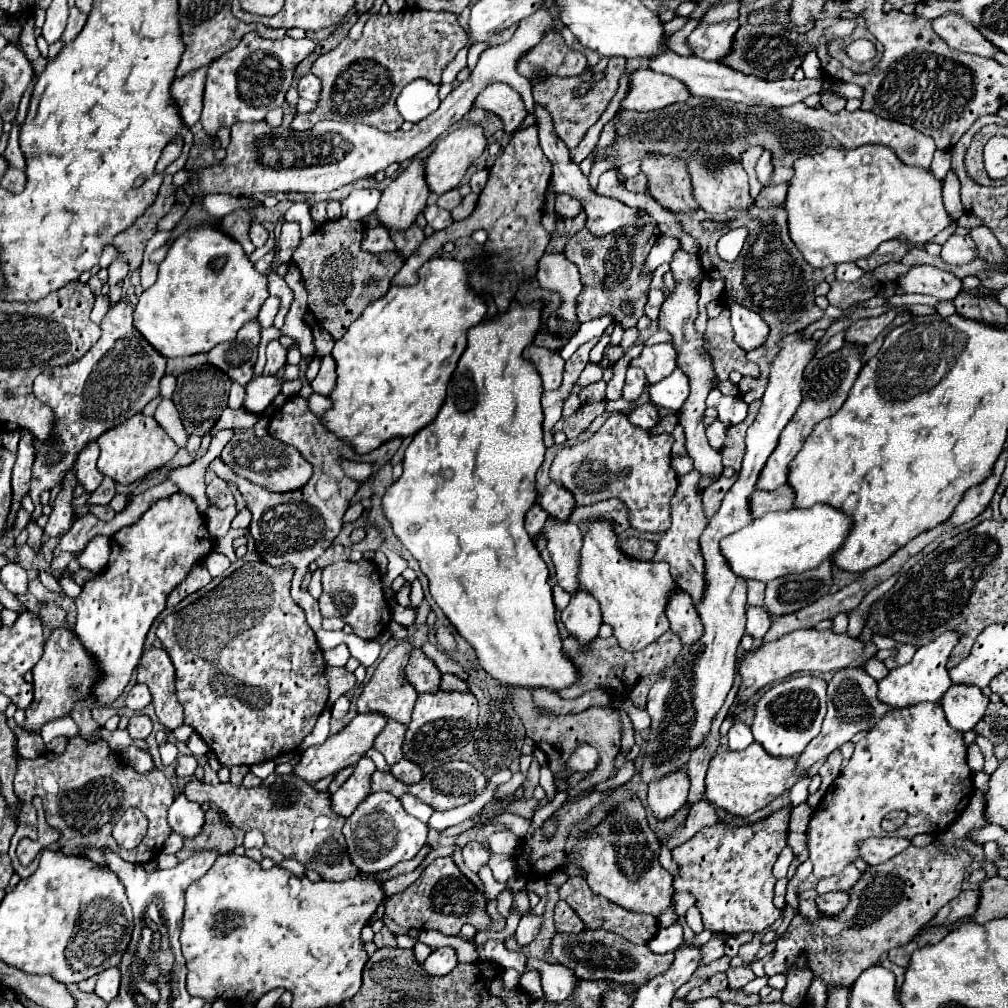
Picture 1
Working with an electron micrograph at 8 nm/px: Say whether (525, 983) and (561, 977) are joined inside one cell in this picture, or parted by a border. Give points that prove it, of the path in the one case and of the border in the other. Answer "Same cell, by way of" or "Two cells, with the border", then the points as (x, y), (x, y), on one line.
Two cells, with the border (526, 971), (537, 970), (537, 972), (539, 972), (539, 974), (541, 975), (541, 986), (543, 989), (542, 998)

